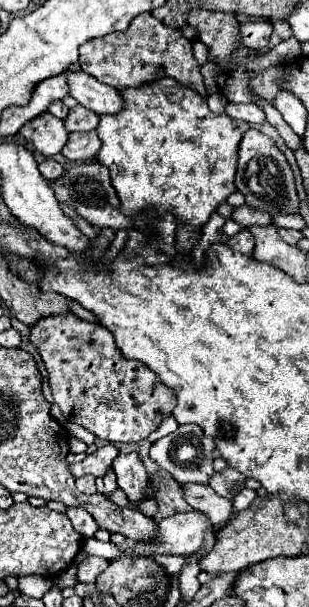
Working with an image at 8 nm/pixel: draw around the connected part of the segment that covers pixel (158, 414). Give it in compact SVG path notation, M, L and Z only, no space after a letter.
M71 313L53 315L31 327L31 341L47 367L53 399L63 415L99 439L109 443L147 439L175 409L173 391L149 367L125 359L113 333L99 323L83 321Z

